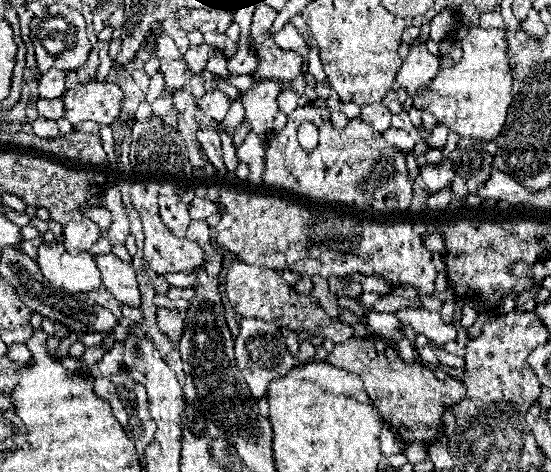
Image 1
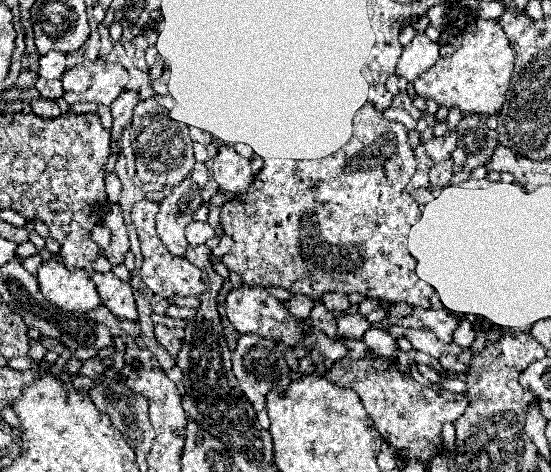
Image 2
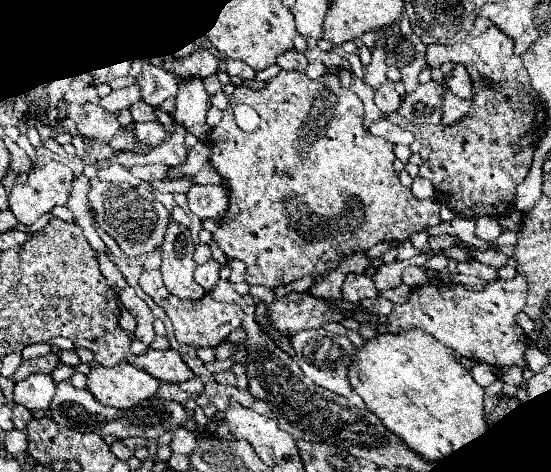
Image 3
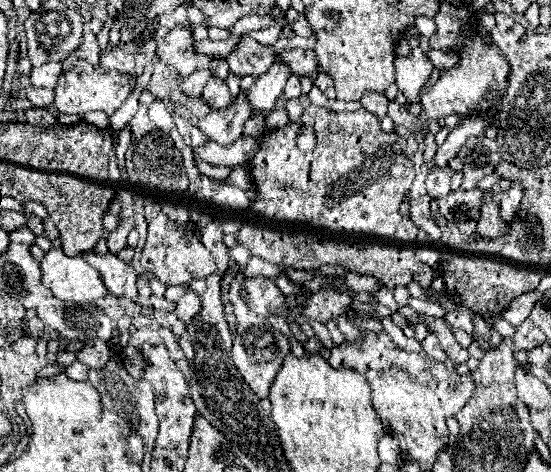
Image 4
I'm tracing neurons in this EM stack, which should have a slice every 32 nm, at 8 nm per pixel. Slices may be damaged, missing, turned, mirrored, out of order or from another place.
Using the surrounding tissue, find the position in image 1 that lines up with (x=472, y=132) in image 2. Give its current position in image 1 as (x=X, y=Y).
(x=470, y=156)

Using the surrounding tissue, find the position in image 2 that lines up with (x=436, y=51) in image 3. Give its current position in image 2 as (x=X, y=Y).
(x=507, y=156)

